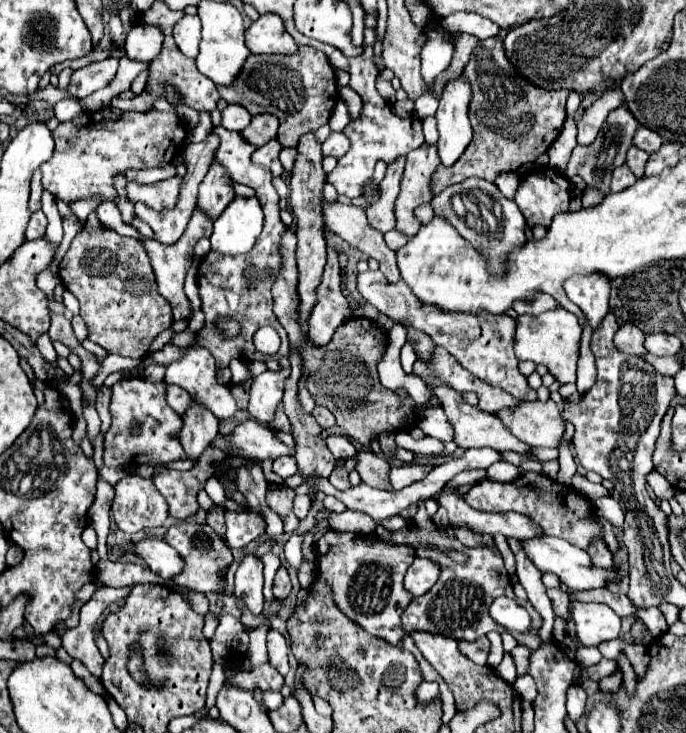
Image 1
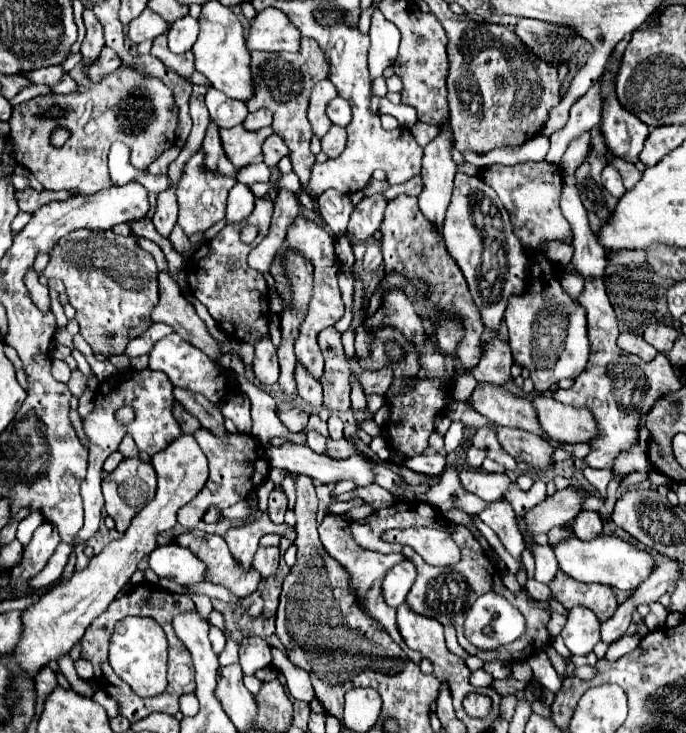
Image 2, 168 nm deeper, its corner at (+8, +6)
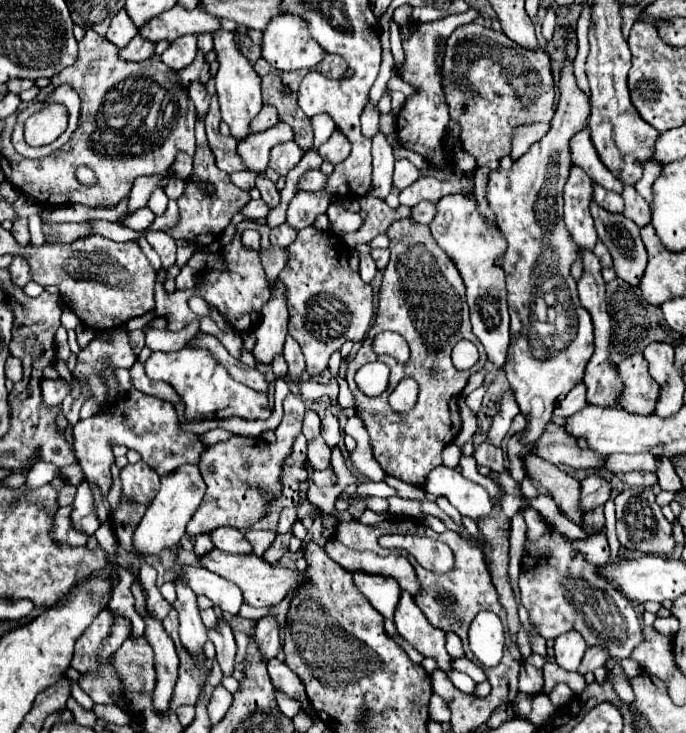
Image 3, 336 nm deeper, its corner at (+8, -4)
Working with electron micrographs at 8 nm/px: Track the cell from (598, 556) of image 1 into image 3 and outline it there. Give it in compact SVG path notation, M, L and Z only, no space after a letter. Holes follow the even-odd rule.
M602 506L590 510L584 514L582 518L582 530L586 536L594 534L594 532L600 532L604 528L604 512L602 512Z

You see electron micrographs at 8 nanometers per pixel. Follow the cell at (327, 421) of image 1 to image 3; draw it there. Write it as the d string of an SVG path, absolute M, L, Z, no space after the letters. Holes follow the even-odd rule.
M286 338L286 344L284 344L284 358L286 358L286 364L288 364L288 378L298 384L306 372L306 362L304 362L304 354L298 346L298 342L294 342L294 338Z

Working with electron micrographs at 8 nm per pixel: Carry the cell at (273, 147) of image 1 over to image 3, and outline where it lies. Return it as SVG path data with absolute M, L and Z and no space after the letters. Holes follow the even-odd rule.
M292 140L282 142L282 144L274 146L270 152L270 168L274 172L278 172L280 176L286 176L300 162L302 154L304 152L300 150L300 146L296 142L292 142Z

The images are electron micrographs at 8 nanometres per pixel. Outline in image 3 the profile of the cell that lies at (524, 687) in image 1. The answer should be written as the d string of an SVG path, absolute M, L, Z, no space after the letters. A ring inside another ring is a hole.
M524 664L522 670L520 670L520 680L518 680L520 692L540 694L540 692L542 692L542 684L544 684L542 670L538 670L538 668L530 666L530 664Z

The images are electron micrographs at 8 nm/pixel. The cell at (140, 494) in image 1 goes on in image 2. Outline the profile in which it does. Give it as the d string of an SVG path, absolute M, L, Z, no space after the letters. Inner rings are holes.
M124 458L120 466L104 478L102 492L108 516L112 516L116 524L130 524L134 514L148 504L148 498L154 498L156 472L150 462Z

